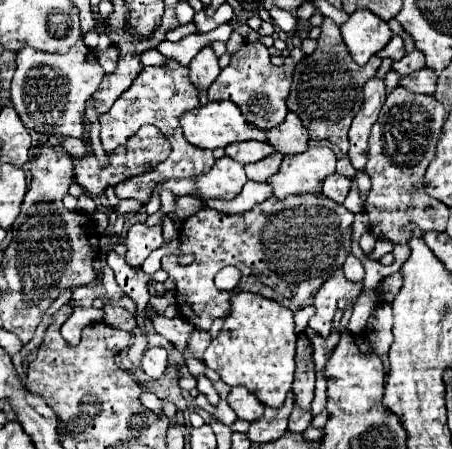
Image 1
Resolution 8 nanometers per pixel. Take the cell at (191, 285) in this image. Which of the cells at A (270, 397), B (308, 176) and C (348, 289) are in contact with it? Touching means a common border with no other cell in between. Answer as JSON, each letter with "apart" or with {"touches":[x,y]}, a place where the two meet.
{"A":{"touches":[267,297]},"B":{"touches":[295,194]},"C":{"touches":[324,282]}}

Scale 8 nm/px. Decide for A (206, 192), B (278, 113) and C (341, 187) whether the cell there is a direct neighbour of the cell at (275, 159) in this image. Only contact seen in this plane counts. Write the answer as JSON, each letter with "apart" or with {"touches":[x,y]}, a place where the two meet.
{"A":{"touches":[245,172]},"B":"apart","C":"apart"}

